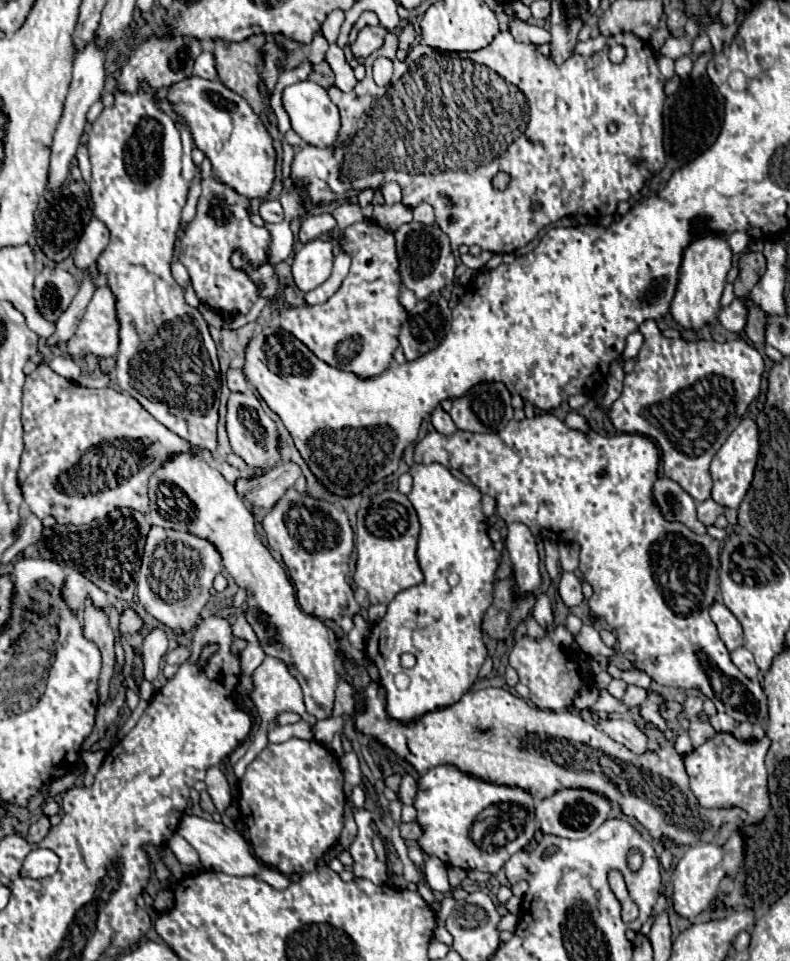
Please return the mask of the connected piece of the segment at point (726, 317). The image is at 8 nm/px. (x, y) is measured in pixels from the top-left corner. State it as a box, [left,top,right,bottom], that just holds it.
[718,298,746,332]

